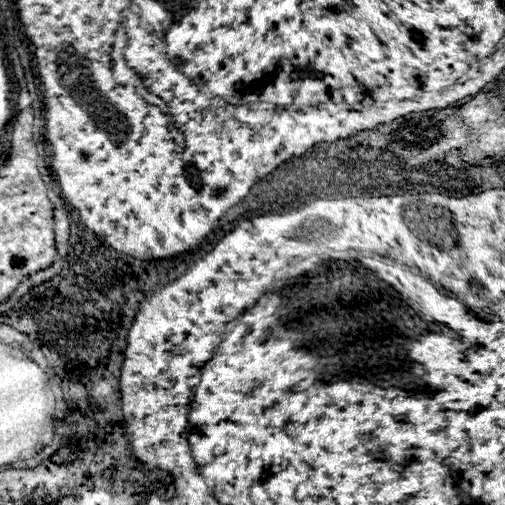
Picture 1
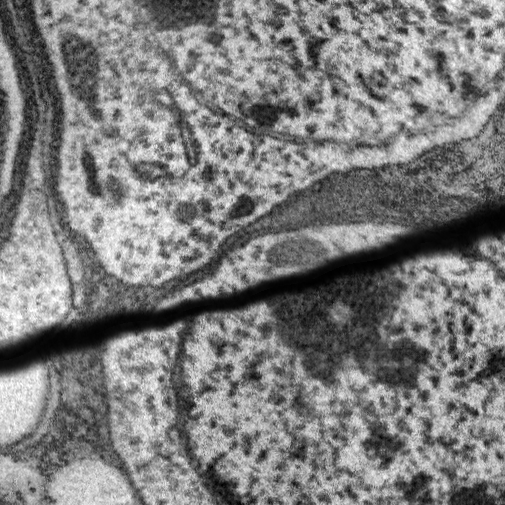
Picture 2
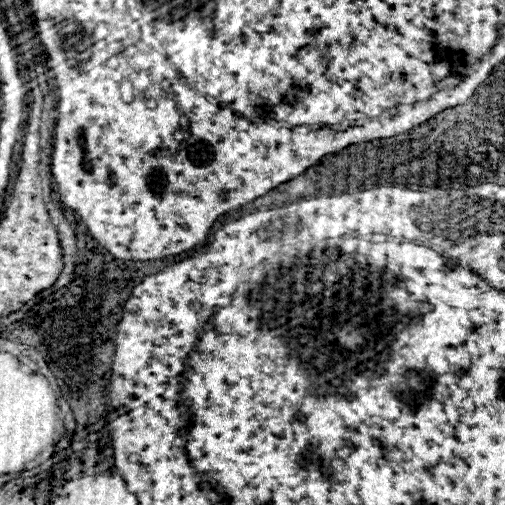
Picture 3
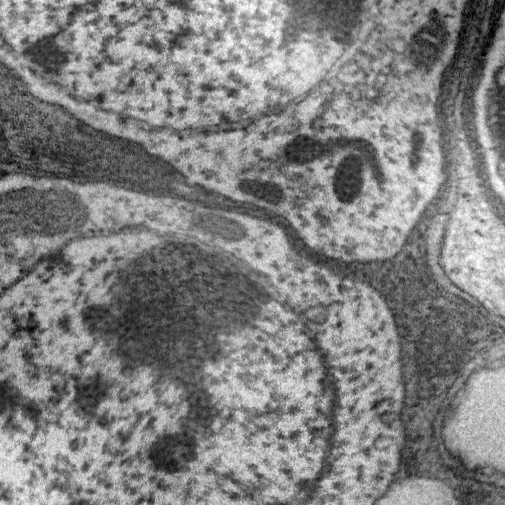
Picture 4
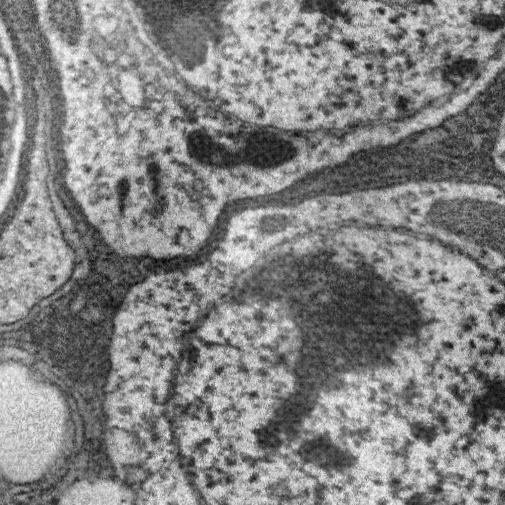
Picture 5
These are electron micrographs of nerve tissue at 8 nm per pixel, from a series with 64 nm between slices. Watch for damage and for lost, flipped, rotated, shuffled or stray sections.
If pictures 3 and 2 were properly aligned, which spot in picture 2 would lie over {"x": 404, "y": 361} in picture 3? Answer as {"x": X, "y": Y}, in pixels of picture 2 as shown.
{"x": 396, "y": 337}

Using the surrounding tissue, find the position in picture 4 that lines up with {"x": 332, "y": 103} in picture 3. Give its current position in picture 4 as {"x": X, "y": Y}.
{"x": 162, "y": 102}

